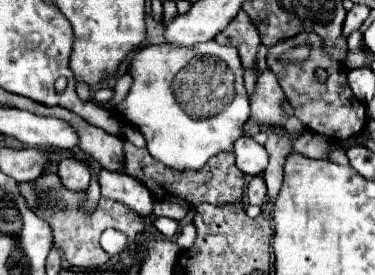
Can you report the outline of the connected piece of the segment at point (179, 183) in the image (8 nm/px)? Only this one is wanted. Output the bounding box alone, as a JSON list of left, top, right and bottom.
[121,139,247,211]

